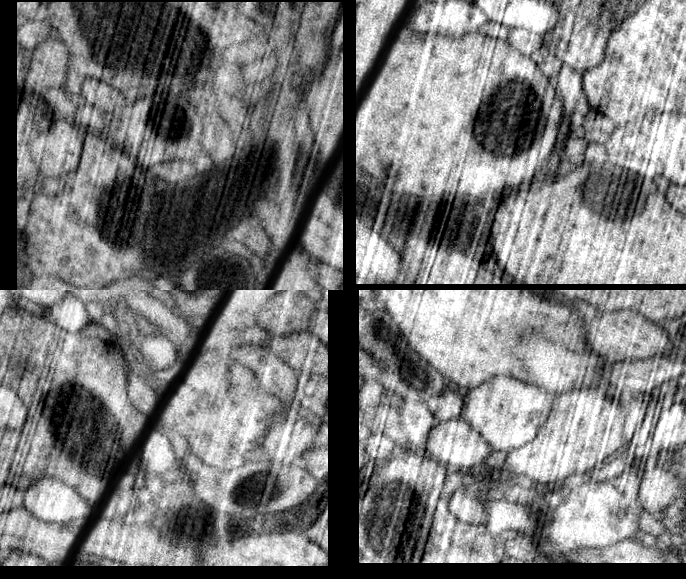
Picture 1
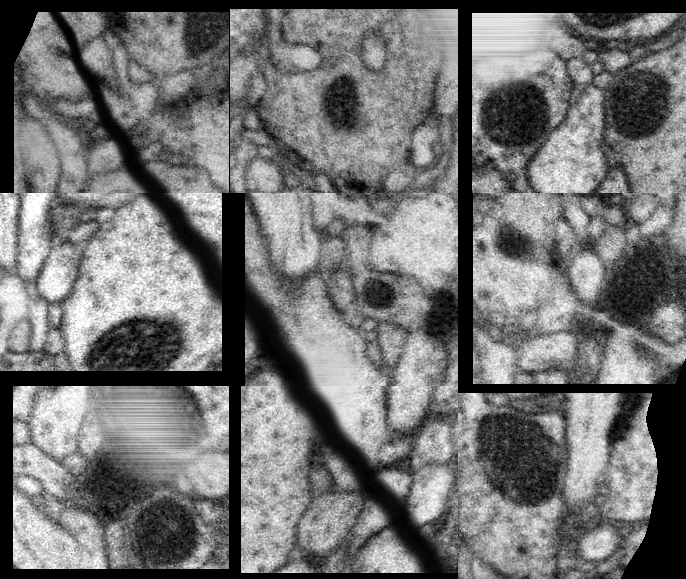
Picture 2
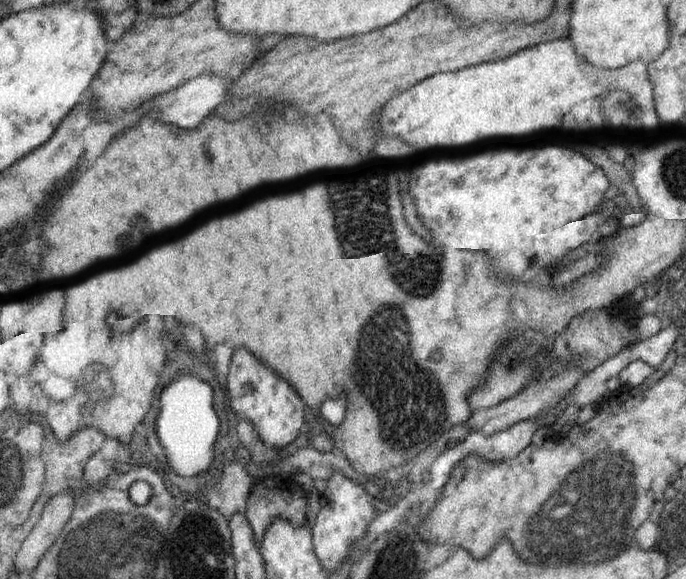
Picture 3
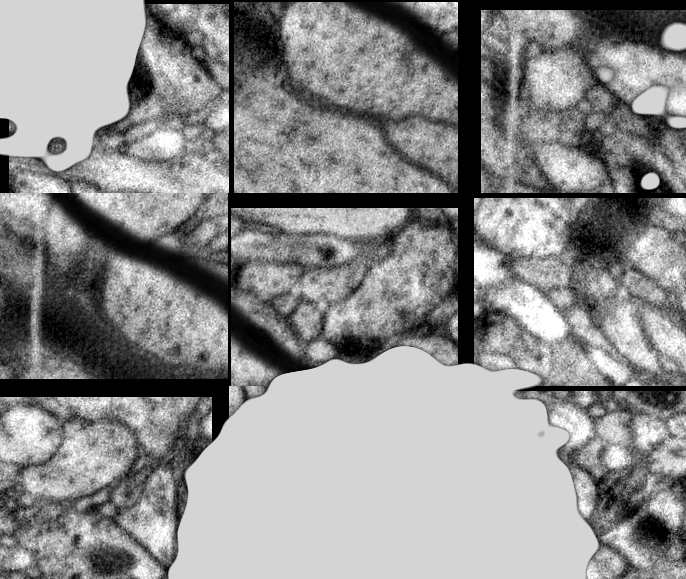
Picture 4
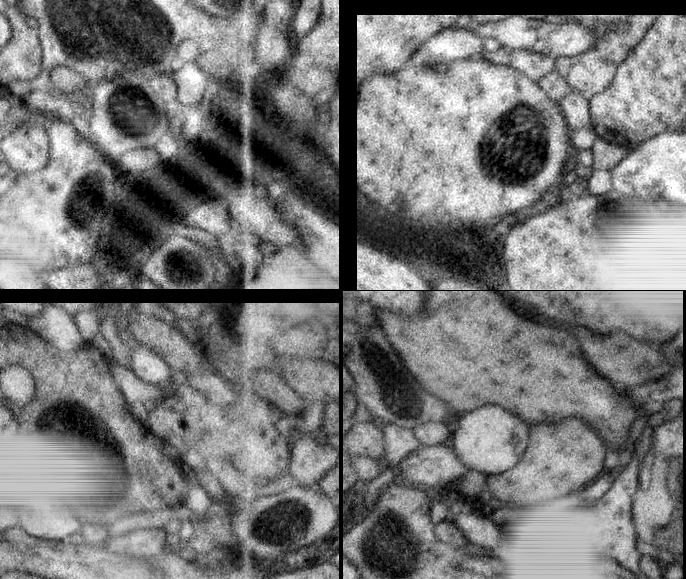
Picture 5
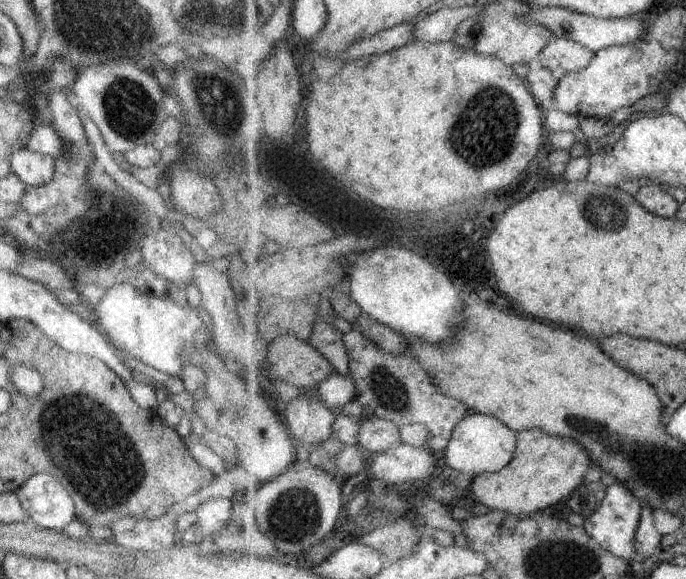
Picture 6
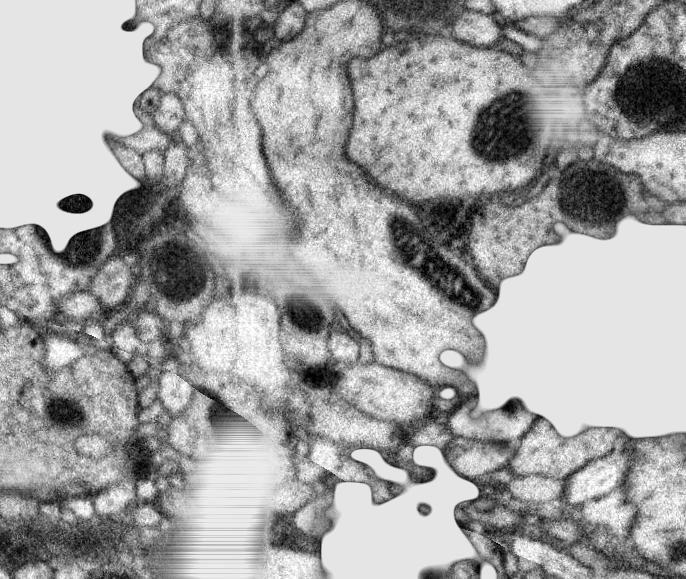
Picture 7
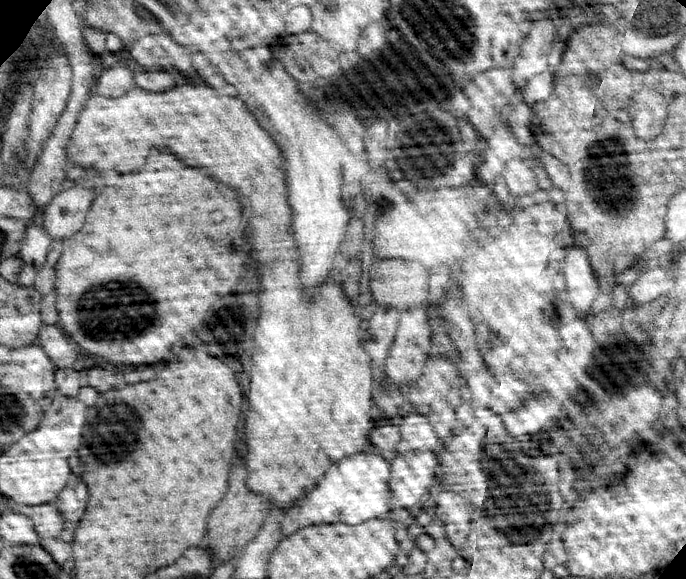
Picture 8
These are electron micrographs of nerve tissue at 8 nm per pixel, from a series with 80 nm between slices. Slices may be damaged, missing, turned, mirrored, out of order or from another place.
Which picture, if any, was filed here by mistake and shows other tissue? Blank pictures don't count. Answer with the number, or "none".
3

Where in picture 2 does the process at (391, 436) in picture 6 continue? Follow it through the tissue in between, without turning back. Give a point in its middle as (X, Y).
(432, 444)

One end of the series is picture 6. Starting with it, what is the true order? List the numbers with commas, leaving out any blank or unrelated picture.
6, 4, 5, 1, 8, 2, 7

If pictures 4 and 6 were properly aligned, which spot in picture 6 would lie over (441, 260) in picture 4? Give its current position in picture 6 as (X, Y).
(677, 40)

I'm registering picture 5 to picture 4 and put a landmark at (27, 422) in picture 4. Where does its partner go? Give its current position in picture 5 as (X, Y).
(486, 429)

